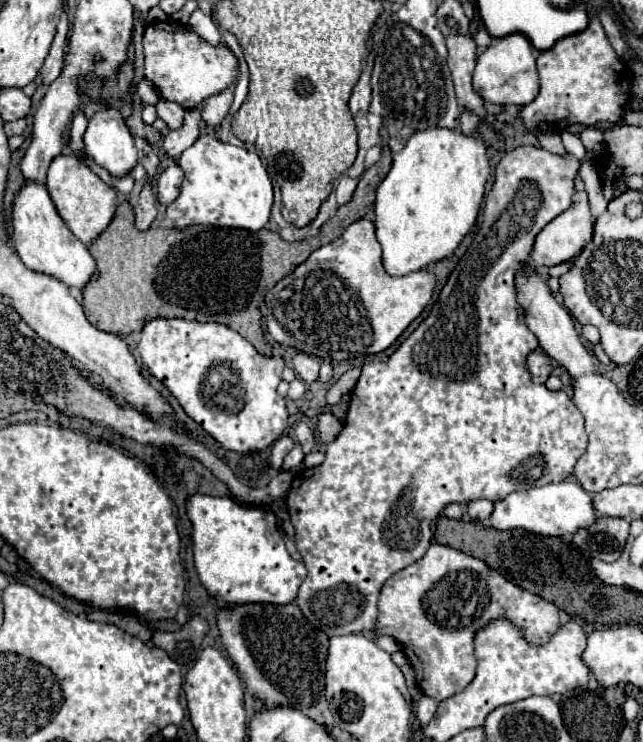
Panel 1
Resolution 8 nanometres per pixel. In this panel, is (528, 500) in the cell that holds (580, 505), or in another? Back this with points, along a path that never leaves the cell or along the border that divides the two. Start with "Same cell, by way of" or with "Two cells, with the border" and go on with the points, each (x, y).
Same cell, by way of (557, 503)

